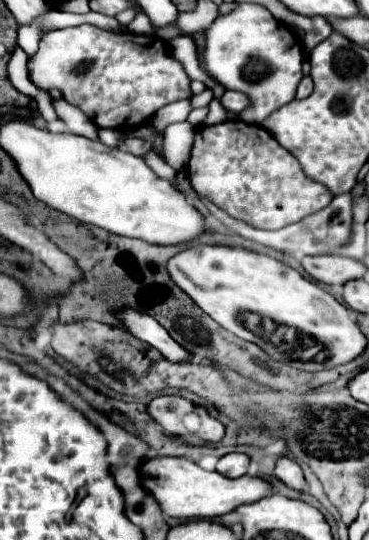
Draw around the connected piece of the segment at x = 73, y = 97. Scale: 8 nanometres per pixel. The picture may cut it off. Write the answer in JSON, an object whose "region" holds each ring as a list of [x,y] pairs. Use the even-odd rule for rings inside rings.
{"region":[[[91,24],[53,30],[41,40],[39,52],[27,62],[27,68],[35,86],[43,90],[51,88],[61,90],[63,98],[69,104],[77,106],[81,112],[85,112],[89,120],[99,128],[115,128],[131,132],[133,128],[143,126],[147,118],[151,118],[165,104],[193,96],[191,78],[187,76],[183,64],[179,64],[179,60],[175,60],[167,52],[163,40],[159,40],[157,36],[137,36],[127,30],[115,34]]]}

